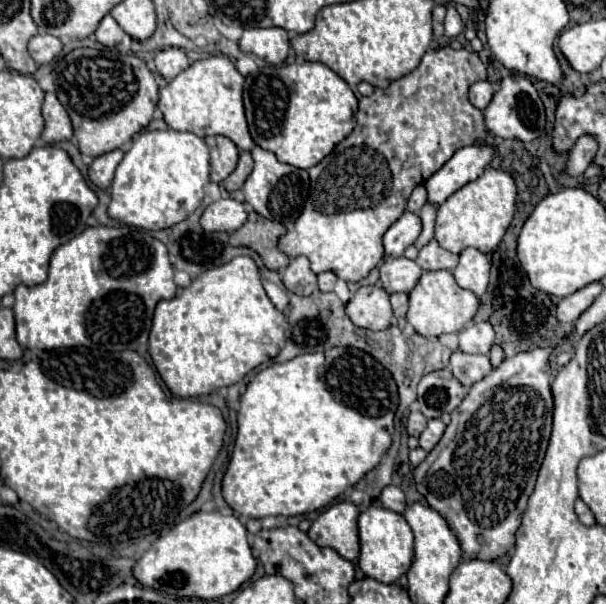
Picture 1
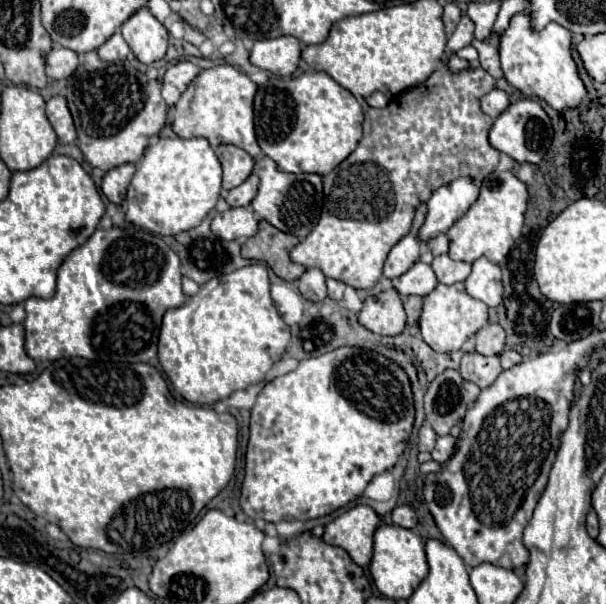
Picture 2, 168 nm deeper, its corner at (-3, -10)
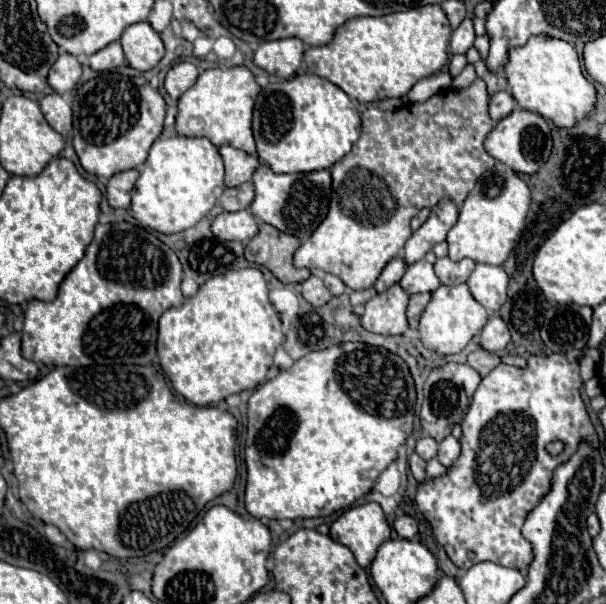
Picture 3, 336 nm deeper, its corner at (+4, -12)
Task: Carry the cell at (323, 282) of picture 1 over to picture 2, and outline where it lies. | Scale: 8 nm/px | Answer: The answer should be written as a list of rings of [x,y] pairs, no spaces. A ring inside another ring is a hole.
[[[328,278],[326,284],[328,284],[328,296],[330,296],[332,300],[342,300],[342,294],[344,294],[346,284],[340,282],[340,280],[332,280],[332,278]]]

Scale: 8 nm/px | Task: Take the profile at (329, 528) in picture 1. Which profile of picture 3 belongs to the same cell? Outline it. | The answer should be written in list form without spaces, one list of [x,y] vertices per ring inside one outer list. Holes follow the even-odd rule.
[[[367,502],[343,512],[331,524],[329,536],[351,548],[355,560],[363,568],[367,568],[373,562],[379,546],[389,540],[391,526],[381,506],[375,502]]]

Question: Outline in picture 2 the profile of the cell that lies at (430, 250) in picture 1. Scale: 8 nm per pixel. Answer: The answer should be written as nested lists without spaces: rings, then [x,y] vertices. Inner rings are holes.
[[[448,254],[436,256],[432,260],[432,270],[438,278],[438,282],[442,284],[456,284],[456,282],[464,282],[466,276],[470,274],[470,264],[468,262],[454,262],[448,258]]]

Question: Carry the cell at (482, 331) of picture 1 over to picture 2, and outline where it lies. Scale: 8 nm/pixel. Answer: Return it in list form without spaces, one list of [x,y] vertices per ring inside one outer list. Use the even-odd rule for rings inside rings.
[[[488,324],[484,326],[482,330],[478,330],[476,334],[476,346],[474,350],[482,356],[494,356],[494,354],[500,354],[502,352],[502,342],[504,342],[506,334],[502,330],[500,324]]]

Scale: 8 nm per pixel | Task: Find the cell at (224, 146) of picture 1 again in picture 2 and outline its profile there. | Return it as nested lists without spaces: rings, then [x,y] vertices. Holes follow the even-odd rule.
[[[228,144],[218,146],[214,152],[216,152],[216,156],[222,164],[222,170],[224,170],[224,176],[222,176],[224,190],[236,188],[250,176],[254,158],[250,158],[248,152],[244,152],[242,148],[236,148],[236,146],[228,146]]]

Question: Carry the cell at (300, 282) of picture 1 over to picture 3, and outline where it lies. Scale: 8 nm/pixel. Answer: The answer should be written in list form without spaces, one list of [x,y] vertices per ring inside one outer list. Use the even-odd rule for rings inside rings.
[[[311,276],[305,282],[301,282],[301,294],[313,306],[323,306],[333,298],[333,294],[325,288],[323,280],[317,276]]]

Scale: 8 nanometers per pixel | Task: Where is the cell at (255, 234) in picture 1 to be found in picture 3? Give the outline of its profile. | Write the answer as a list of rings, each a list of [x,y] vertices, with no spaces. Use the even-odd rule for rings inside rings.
[[[261,224],[261,226],[259,226],[259,234],[245,244],[245,258],[247,258],[249,262],[255,262],[255,264],[261,264],[261,266],[269,268],[269,270],[275,274],[275,278],[277,278],[279,282],[283,282],[283,284],[299,284],[299,282],[303,282],[303,280],[307,280],[307,278],[311,276],[309,270],[297,270],[297,268],[293,266],[293,254],[295,254],[295,250],[299,248],[299,244],[301,244],[301,242],[299,242],[297,236],[279,232],[279,230],[273,228],[271,224]]]

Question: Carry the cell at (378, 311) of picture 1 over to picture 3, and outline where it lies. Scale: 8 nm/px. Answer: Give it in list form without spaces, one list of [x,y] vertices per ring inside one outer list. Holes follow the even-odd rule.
[[[399,284],[377,294],[365,304],[365,314],[361,316],[363,328],[383,336],[403,334],[409,328],[405,316],[407,302],[409,294]]]

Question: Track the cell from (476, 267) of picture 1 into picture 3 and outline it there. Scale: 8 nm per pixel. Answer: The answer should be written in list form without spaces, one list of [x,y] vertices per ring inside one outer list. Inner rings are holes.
[[[477,264],[467,280],[467,286],[475,300],[493,312],[497,312],[505,302],[507,284],[509,276],[505,274],[505,270],[501,266],[491,264]]]

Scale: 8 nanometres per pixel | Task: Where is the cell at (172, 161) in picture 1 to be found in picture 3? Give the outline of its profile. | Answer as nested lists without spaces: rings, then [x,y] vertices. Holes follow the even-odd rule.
[[[159,138],[149,150],[147,162],[141,166],[137,190],[133,190],[131,210],[135,220],[161,234],[175,234],[197,224],[217,202],[223,184],[223,160],[209,138]]]

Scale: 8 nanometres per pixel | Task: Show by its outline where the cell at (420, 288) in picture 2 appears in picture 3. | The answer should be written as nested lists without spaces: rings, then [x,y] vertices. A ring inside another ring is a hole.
[[[419,260],[417,264],[407,266],[405,276],[401,278],[401,288],[405,288],[407,294],[417,294],[417,292],[433,292],[441,286],[433,264],[429,264],[427,260]]]

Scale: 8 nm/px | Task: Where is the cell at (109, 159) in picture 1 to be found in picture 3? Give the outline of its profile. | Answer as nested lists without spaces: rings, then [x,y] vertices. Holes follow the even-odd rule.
[[[125,170],[109,178],[107,182],[107,200],[113,208],[129,208],[131,206],[131,190],[137,182],[137,170]]]

